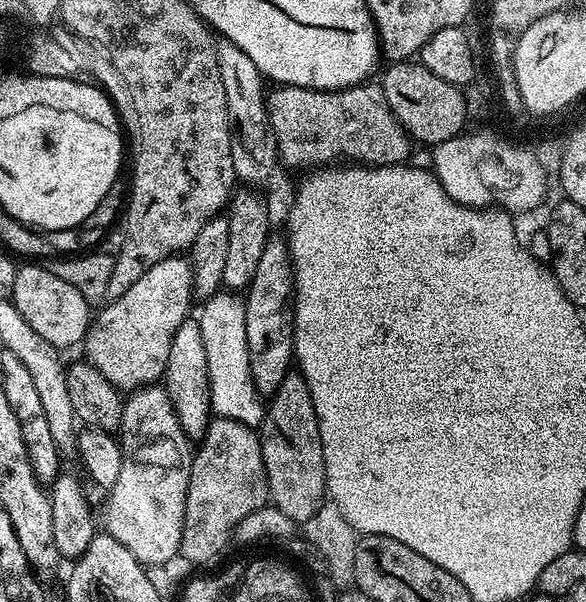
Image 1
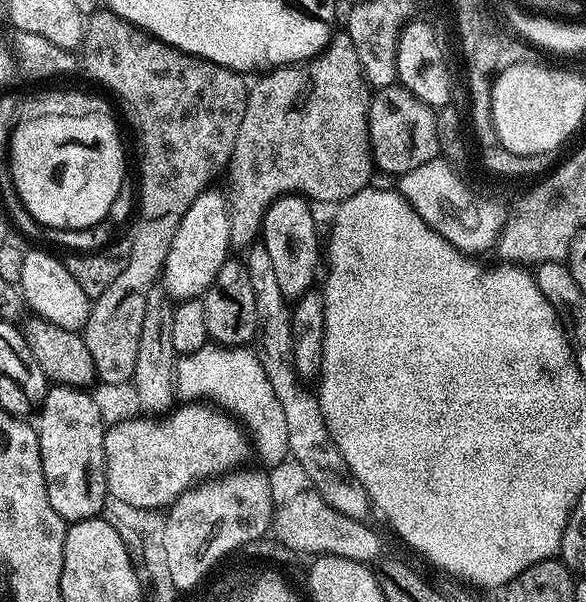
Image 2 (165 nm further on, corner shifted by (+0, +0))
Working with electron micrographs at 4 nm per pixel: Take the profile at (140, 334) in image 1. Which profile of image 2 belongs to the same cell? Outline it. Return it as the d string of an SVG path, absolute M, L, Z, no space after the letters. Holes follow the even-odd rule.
M206 190L186 210L180 219L174 242L166 254L162 269L162 288L173 301L194 300L203 297L212 285L218 270L230 258L228 206L223 191ZM164 284L164 285L163 285Z

